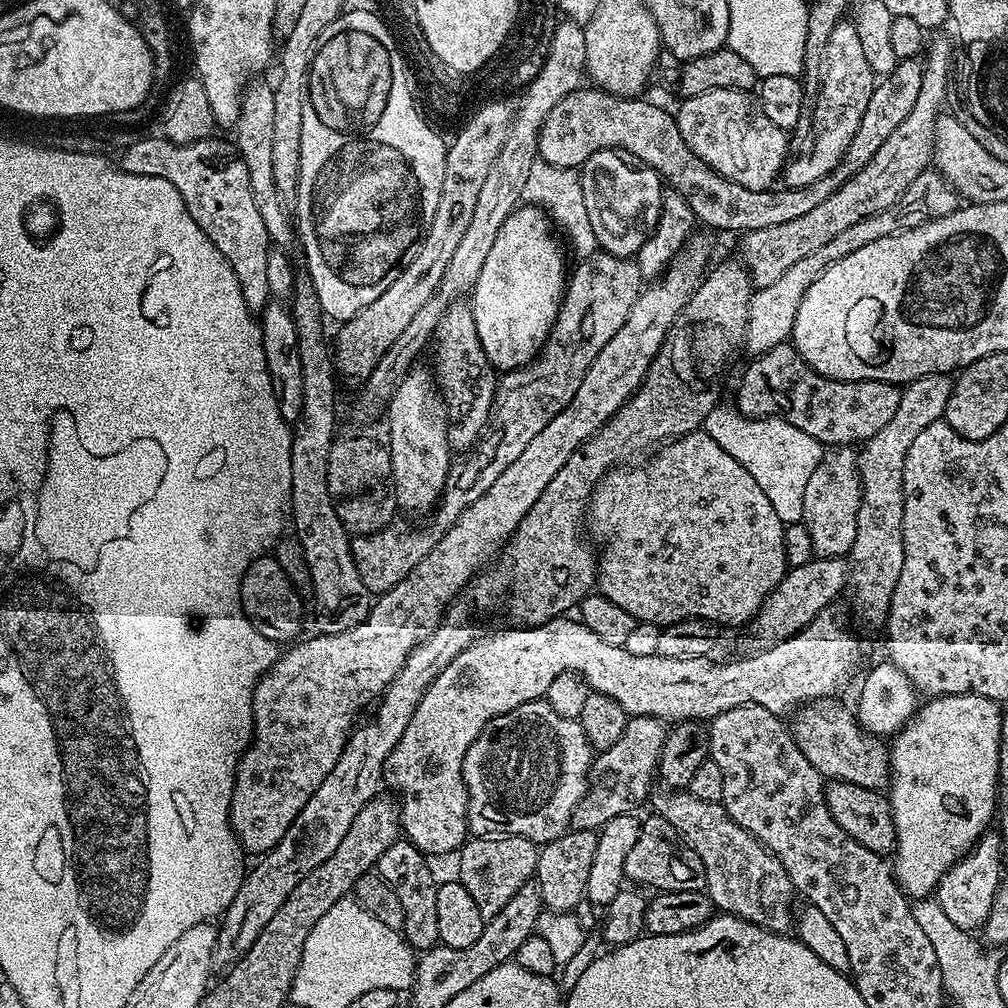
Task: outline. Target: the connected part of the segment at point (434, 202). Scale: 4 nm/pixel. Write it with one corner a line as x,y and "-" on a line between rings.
345,10
340,17
326,30
322,30
322,38
318,50
314,54
314,62
308,75
308,105
302,110
302,166
298,178
298,190
294,205
294,220
298,225
298,240
304,243
304,252
312,256
306,265
309,278
314,282
314,290
318,294
320,309
329,321
343,322
354,318
358,310
370,306
394,278
398,278
402,261
420,243
420,237
430,226
434,218
434,210
438,207
438,194
442,194
442,178
446,170
446,140
435,132
427,119
416,120
419,108
413,110
408,101
408,93
413,87
408,78
408,70
400,69
401,57
395,48
395,39
391,37
386,26
377,25
378,16
372,12
351,12

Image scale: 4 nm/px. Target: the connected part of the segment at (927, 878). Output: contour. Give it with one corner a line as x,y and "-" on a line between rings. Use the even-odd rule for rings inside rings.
958,694
957,696
938,696
921,703
912,719
895,733
890,740
890,757
892,760
892,778
890,781
890,803
894,830
896,831
896,847
894,849
894,875
900,889
912,898
928,898
935,893
938,882
968,851
976,845
977,840
989,831
996,814
996,779
998,778
998,742
1000,741
1001,705
990,698
982,698
974,694

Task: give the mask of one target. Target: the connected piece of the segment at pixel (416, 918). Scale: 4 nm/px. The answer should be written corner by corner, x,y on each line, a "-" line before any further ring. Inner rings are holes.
401,838
394,842
382,853
382,858
378,858
374,871
382,877
398,894
398,899
402,901
402,914
404,915
404,927
402,935
406,943
417,953
427,952
429,948
436,947
440,943
438,934
438,879
432,873
429,857
425,856
411,840

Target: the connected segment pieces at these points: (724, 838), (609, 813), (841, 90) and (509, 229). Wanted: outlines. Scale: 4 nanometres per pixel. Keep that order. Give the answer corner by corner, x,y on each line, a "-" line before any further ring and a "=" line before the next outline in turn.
660,790
651,797
655,815
666,818
670,826
684,837
686,843
702,858
706,870
706,891
721,913
740,916
771,932
787,933
794,924
790,874
776,855
756,840
730,814
723,803
702,802
687,790
=
653,716
631,717
622,738
618,738
614,746
603,749
593,759
588,793
582,802
578,802
578,806
574,806
571,827
578,832
590,832
599,830
606,822
610,822
610,818
635,813
635,808
644,799
645,803
653,791
656,763
662,754
662,742
667,737
665,721
=
845,18
834,26
830,42
826,45
824,70
820,73
820,92
814,97
816,108
811,109
814,131
807,152
787,161
782,180
789,188
806,186
816,179
822,179
843,160
847,147
858,133
866,106
878,83
878,77
870,70
870,62
862,51
862,41
851,19
=
535,204
517,206
502,222
498,238
486,263
478,273
478,282
470,291
474,326
478,326
478,342
491,362
501,373
523,368
537,359
544,339
564,300
566,268
561,237
552,236
554,225
547,212

